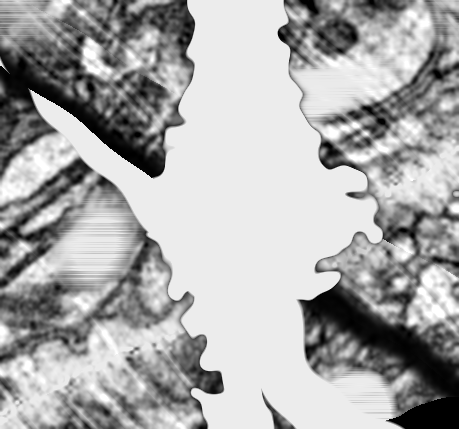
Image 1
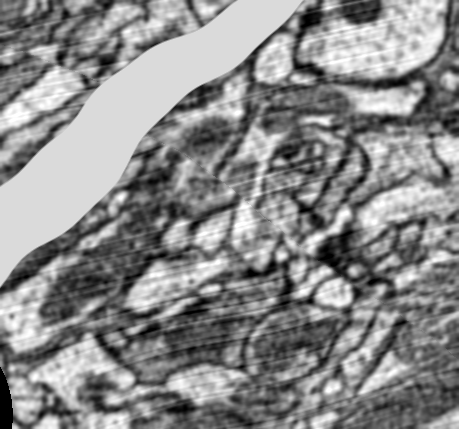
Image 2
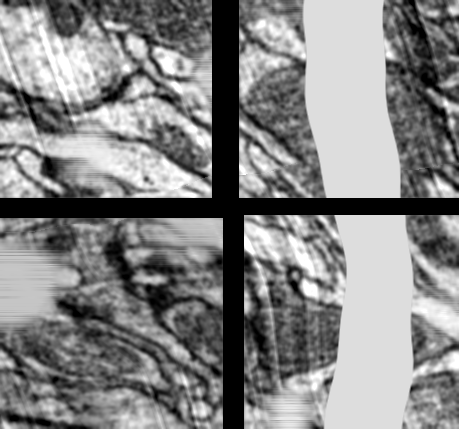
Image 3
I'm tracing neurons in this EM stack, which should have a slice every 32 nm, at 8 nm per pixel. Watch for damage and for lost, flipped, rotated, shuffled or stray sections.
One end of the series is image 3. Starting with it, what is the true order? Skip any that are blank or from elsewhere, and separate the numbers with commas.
3, 1, 2

